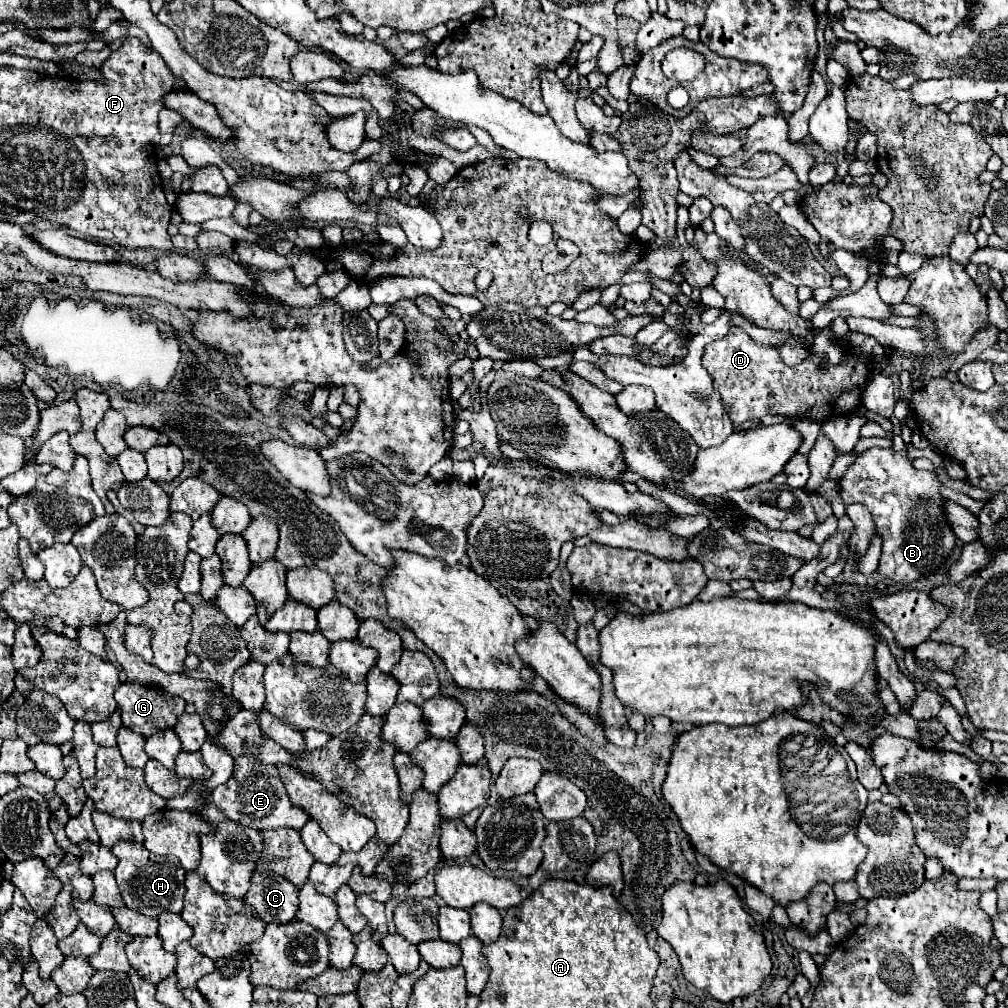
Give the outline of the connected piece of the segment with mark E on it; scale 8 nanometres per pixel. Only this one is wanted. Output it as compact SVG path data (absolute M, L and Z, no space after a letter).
M254 745L248 749L248 753L242 753L236 763L232 777L224 783L218 785L212 791L212 803L232 821L254 827L254 829L278 829L278 827L292 827L292 829L302 829L304 823L310 819L304 809L294 807L288 799L288 793L284 789L284 783L280 781L278 769L274 765L264 765L260 763L258 757L260 745Z

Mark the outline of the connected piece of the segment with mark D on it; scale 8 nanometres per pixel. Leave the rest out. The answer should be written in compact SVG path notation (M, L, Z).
M730 323L730 333L726 337L706 345L702 365L712 375L714 387L722 395L724 403L730 405L730 417L732 417L734 427L740 427L744 421L754 419L754 417L762 419L764 415L784 415L784 417L792 417L792 419L810 419L816 423L824 423L824 421L832 421L836 417L844 417L844 415L850 415L852 411L856 411L856 407L860 405L862 389L866 387L866 383L872 377L872 365L868 359L860 359L856 355L844 353L842 365L834 367L834 365L826 363L824 369L820 369L822 357L826 357L826 355L824 353L808 353L808 357L800 365L788 367L786 363L782 363L782 357L776 351L776 347L764 347L760 343L754 343L744 333L744 329Z

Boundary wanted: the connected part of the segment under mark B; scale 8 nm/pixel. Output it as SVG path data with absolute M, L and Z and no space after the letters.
M906 445L906 455L904 455L904 451L902 453L894 451L892 447L890 449L872 447L872 449L864 451L846 469L846 473L838 481L838 485L840 485L840 495L842 495L844 505L862 503L872 513L876 531L882 537L882 557L880 557L878 571L886 579L892 579L896 583L904 583L904 581L912 583L912 581L920 579L922 575L932 575L944 565L944 561L950 557L952 549L956 547L958 539L952 533L952 527L948 525L948 521L944 517L946 497L940 491L940 481L936 479L936 475L932 471L914 469L912 461L908 459L908 445Z

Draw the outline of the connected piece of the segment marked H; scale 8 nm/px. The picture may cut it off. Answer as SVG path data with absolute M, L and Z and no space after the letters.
M116 843L112 847L112 853L120 859L118 867L114 869L116 881L122 893L122 899L126 907L136 909L148 917L158 917L162 911L180 913L182 911L182 899L184 899L184 875L180 861L176 857L162 857L154 855L148 849L144 849L142 843Z

